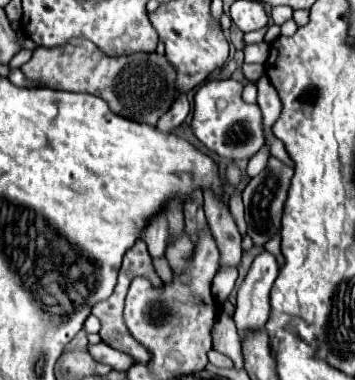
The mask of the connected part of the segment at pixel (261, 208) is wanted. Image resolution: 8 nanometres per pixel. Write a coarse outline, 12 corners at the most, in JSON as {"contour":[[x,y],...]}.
{"contour":[[275,157],[245,191],[247,233],[265,245],[281,227],[293,169]]}

